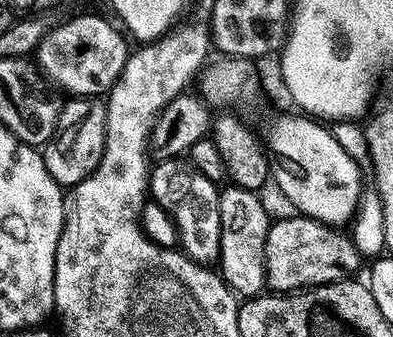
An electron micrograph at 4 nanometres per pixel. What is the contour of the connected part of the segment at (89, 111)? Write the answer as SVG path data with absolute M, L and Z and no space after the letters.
M77 96L69 101L62 105L55 137L43 150L47 172L51 172L53 179L62 188L72 188L97 167L105 151L107 136L107 112L104 101L90 100L85 96Z

